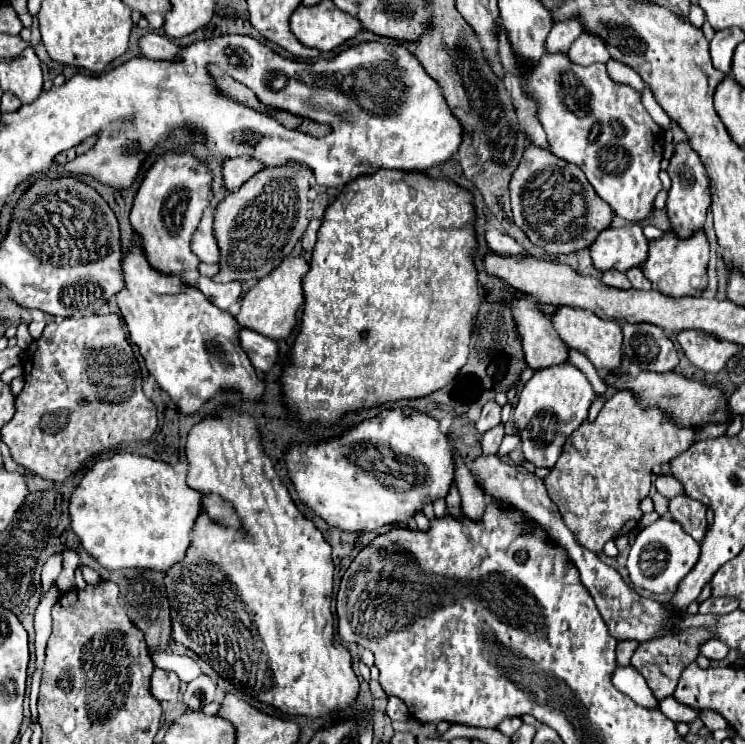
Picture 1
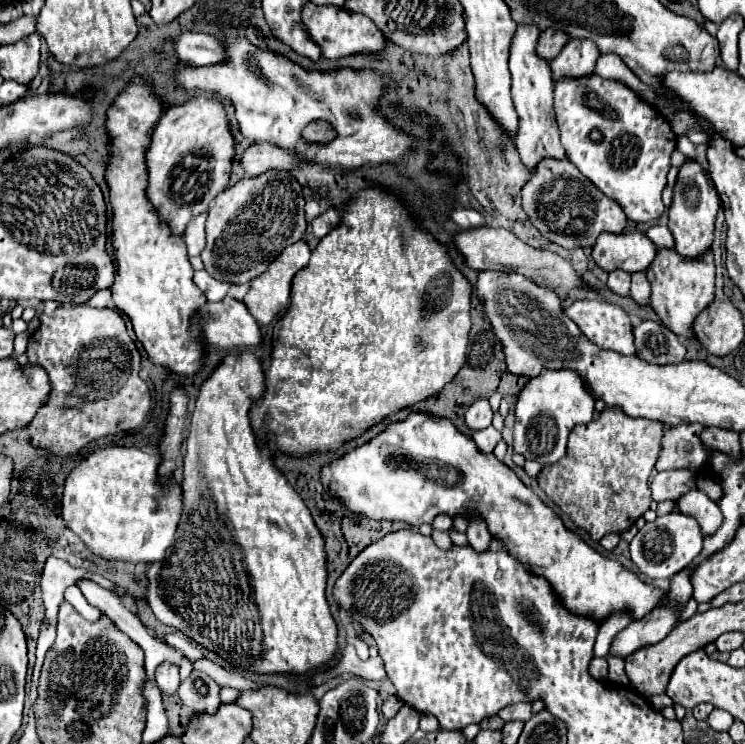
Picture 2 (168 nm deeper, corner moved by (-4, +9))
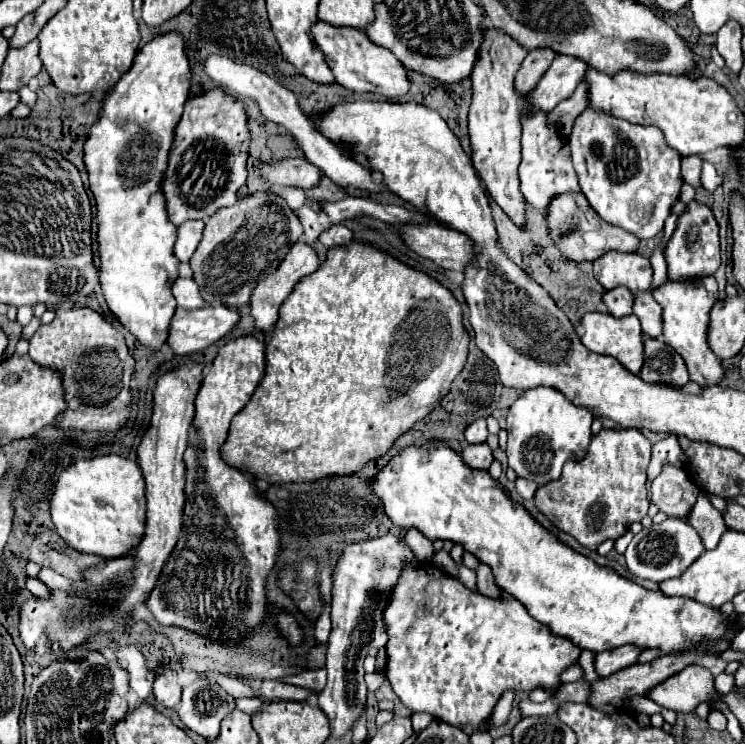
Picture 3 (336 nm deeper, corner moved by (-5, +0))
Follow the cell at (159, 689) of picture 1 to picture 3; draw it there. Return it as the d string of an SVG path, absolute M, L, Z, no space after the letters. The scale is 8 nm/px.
M167 669L155 683L153 683L153 695L155 699L167 707L167 709L175 709L181 701L181 685L177 683L175 671Z

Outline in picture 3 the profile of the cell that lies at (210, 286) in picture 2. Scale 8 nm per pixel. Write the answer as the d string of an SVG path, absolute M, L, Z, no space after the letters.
M181 277L175 279L175 283L171 285L171 293L175 295L175 301L177 301L179 307L197 309L197 307L205 305L205 301L201 299L199 289L193 283L193 279L181 279Z

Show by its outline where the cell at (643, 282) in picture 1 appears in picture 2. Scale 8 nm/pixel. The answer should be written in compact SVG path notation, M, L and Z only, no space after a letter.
M634 272L632 274L632 290L630 296L638 302L638 304L648 304L650 300L650 282L646 278L644 272Z

